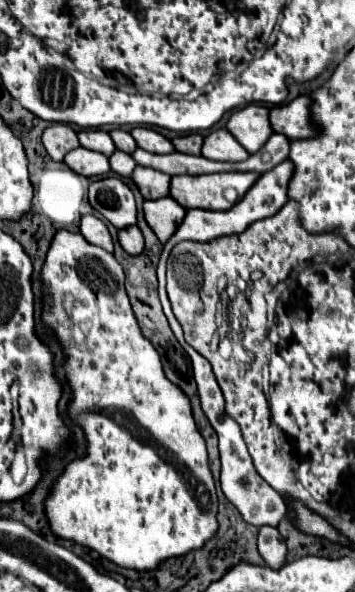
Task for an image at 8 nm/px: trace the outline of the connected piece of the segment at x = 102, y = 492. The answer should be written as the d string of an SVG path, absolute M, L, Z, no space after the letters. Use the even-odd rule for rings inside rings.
M59 230L51 242L51 248L47 252L43 270L41 270L41 278L43 278L43 288L45 288L45 308L43 308L43 322L55 330L57 338L63 344L65 350L65 372L67 372L67 380L69 386L73 390L73 400L69 404L69 418L73 422L77 422L87 436L87 456L81 460L73 460L65 472L57 478L51 496L47 498L47 518L49 518L49 526L51 530L59 536L59 538L67 538L79 544L85 544L93 550L97 550L101 556L105 556L107 560L123 566L123 568L133 568L133 570L147 570L147 568L155 568L155 564L159 564L159 560L167 560L171 556L183 556L183 552L191 552L195 548L201 548L211 536L215 536L215 528L217 528L217 492L215 492L215 482L209 470L209 462L207 462L207 448L205 448L205 440L199 434L193 414L191 414L191 404L189 400L183 396L183 392L179 392L179 388L175 388L175 384L171 384L165 376L163 376L163 366L159 360L159 354L155 352L153 344L147 344L147 340L143 338L143 334L139 332L139 324L133 316L127 292L125 292L125 274L121 264L115 260L115 256L99 246L89 244L81 234L73 234L67 230ZM65 296L73 298L73 308L71 312L65 310Z

